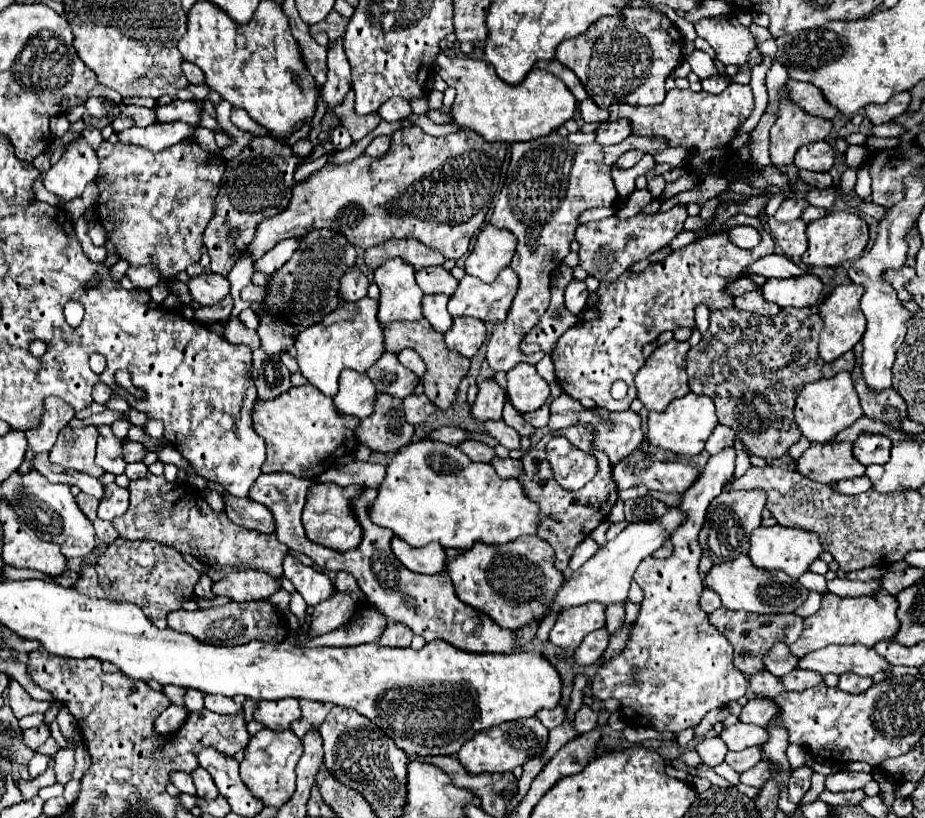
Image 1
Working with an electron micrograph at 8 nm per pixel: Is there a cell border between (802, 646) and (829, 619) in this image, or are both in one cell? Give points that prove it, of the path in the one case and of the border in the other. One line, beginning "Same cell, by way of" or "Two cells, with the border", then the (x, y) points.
Same cell, by way of (814, 633)

